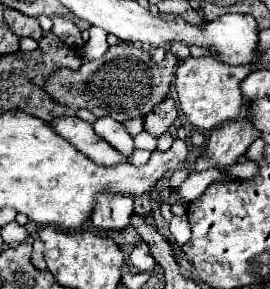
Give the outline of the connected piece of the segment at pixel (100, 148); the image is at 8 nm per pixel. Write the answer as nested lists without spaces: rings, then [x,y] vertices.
[[[78,117],[54,119],[50,125],[58,135],[62,135],[66,141],[70,141],[78,151],[86,153],[96,165],[114,167],[118,163],[132,163],[132,165],[140,167],[140,165],[148,163],[148,159],[150,159],[150,151],[144,151],[144,149],[134,149],[134,153],[130,157],[124,157],[114,147],[110,147],[110,143],[106,143],[102,137],[98,137],[90,123],[86,123]]]

